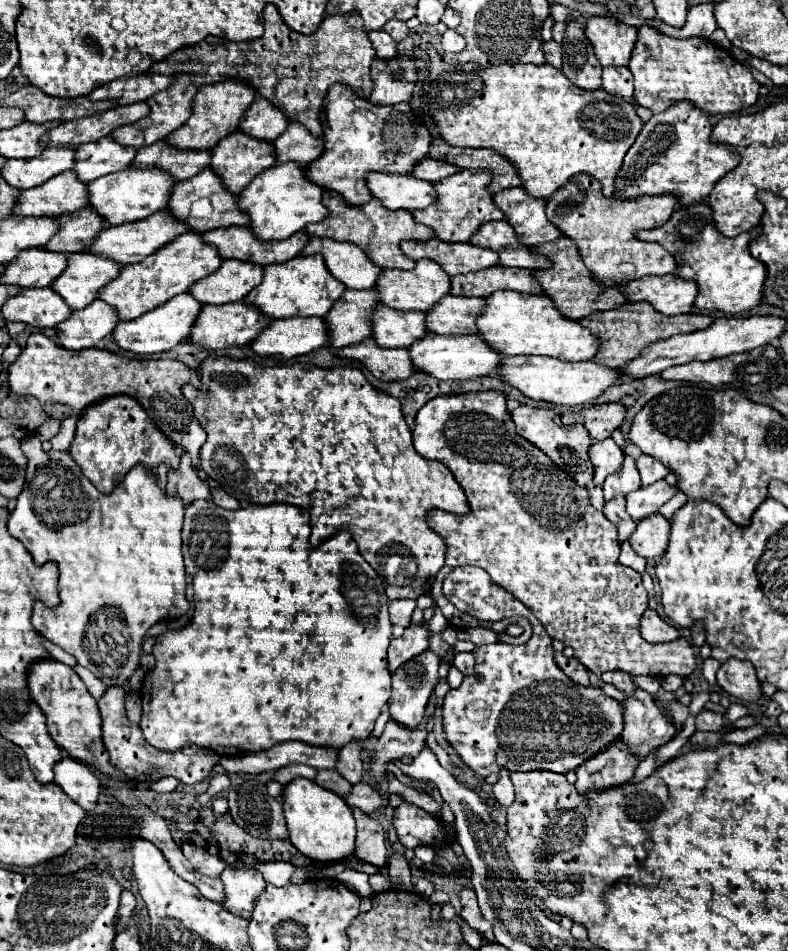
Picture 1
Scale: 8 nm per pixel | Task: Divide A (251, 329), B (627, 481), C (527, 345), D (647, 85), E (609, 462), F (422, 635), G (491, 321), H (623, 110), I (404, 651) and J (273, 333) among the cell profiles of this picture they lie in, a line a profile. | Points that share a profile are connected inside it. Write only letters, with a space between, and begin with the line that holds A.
A
B
C G
D
E
F I
H
J

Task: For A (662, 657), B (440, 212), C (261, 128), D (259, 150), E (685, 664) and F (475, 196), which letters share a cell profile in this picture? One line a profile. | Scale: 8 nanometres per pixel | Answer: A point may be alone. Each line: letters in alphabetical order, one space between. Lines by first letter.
A E
B F
C
D

